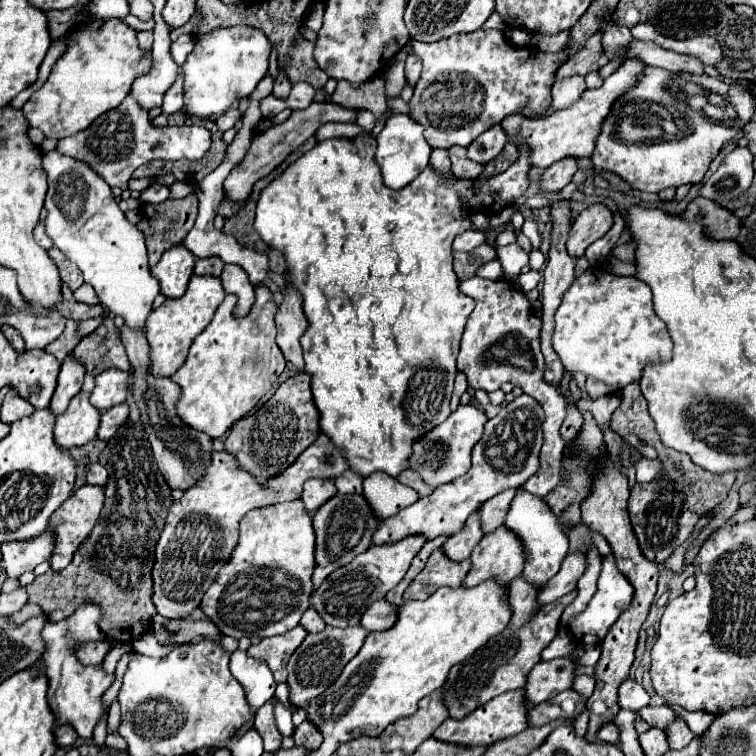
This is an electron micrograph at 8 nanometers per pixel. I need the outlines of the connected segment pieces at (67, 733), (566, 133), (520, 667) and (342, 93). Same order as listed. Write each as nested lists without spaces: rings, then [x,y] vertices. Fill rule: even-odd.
[[[57,726],[55,728],[55,740],[57,740],[57,748],[71,748],[77,740],[77,734],[71,726]]]
[[[635,58],[627,60],[615,74],[611,74],[609,78],[605,78],[603,86],[601,88],[595,88],[595,90],[585,90],[581,94],[581,98],[571,104],[569,108],[563,108],[563,110],[555,110],[551,112],[549,116],[545,118],[537,118],[537,120],[527,120],[523,118],[521,113],[511,114],[507,116],[501,126],[503,130],[507,132],[507,138],[515,144],[515,146],[521,146],[525,144],[529,148],[529,164],[531,166],[537,166],[537,168],[549,168],[551,164],[563,160],[563,158],[587,158],[591,156],[593,152],[593,146],[595,146],[595,140],[599,136],[599,128],[601,128],[601,122],[605,120],[605,116],[609,114],[613,102],[625,92],[629,90],[637,76],[643,72],[645,64],[643,62],[637,62]]]
[[[577,590],[543,606],[537,612],[537,616],[533,616],[531,622],[527,622],[527,626],[521,626],[519,630],[505,628],[495,638],[485,642],[471,658],[465,658],[463,662],[455,664],[449,670],[449,676],[443,684],[443,704],[449,710],[449,718],[455,718],[455,720],[465,718],[475,708],[489,702],[491,698],[509,690],[523,688],[527,682],[529,670],[541,660],[541,650],[555,638],[557,624],[565,606],[569,606],[575,596],[577,596]]]
[[[383,74],[373,80],[373,84],[363,84],[363,88],[353,88],[347,82],[339,82],[335,94],[331,100],[343,108],[349,110],[371,110],[378,118],[378,123],[372,130],[373,136],[377,136],[385,125],[383,114],[387,109],[387,99],[383,90]]]

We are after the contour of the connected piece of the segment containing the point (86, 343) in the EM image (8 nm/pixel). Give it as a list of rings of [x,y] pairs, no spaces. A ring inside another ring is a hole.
[[[105,318],[103,326],[99,326],[95,332],[85,336],[71,354],[79,362],[83,362],[85,372],[93,376],[109,368],[117,368],[123,372],[129,370],[129,360],[121,344],[119,330],[115,328],[111,318]]]

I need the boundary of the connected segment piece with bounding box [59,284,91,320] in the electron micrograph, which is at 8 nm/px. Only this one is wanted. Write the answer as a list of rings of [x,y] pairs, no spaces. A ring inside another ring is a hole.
[[[61,284],[61,302],[59,302],[59,312],[65,316],[65,318],[71,318],[71,320],[87,320],[91,318],[91,306],[87,304],[81,304],[73,298],[73,292]]]

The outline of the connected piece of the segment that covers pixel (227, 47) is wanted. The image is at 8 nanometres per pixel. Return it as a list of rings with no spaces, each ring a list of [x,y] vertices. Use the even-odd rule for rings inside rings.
[[[233,26],[233,28],[221,28],[211,34],[205,34],[201,40],[197,40],[195,50],[189,54],[183,72],[185,72],[185,112],[189,116],[197,118],[217,118],[225,110],[229,110],[237,100],[249,96],[255,86],[265,78],[269,68],[269,54],[271,44],[267,36],[251,26]]]

